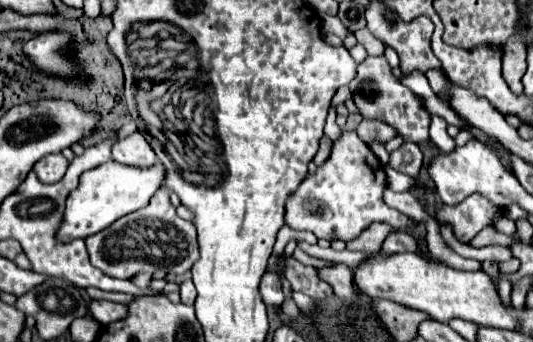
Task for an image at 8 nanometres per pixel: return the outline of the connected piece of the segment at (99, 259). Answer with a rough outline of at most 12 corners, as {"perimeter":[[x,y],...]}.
{"perimeter":[[166,186],[146,208],[86,238],[90,262],[126,280],[184,274],[194,222]]}

